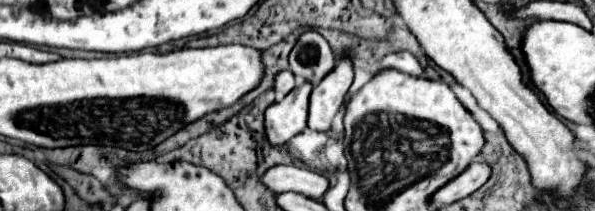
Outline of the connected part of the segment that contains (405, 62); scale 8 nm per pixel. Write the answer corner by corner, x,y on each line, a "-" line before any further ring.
401,51
401,53
389,53
387,57
381,59
381,69
399,69
403,73
409,73
413,77
421,77
423,75
423,67
417,61
417,57
413,57
409,51

